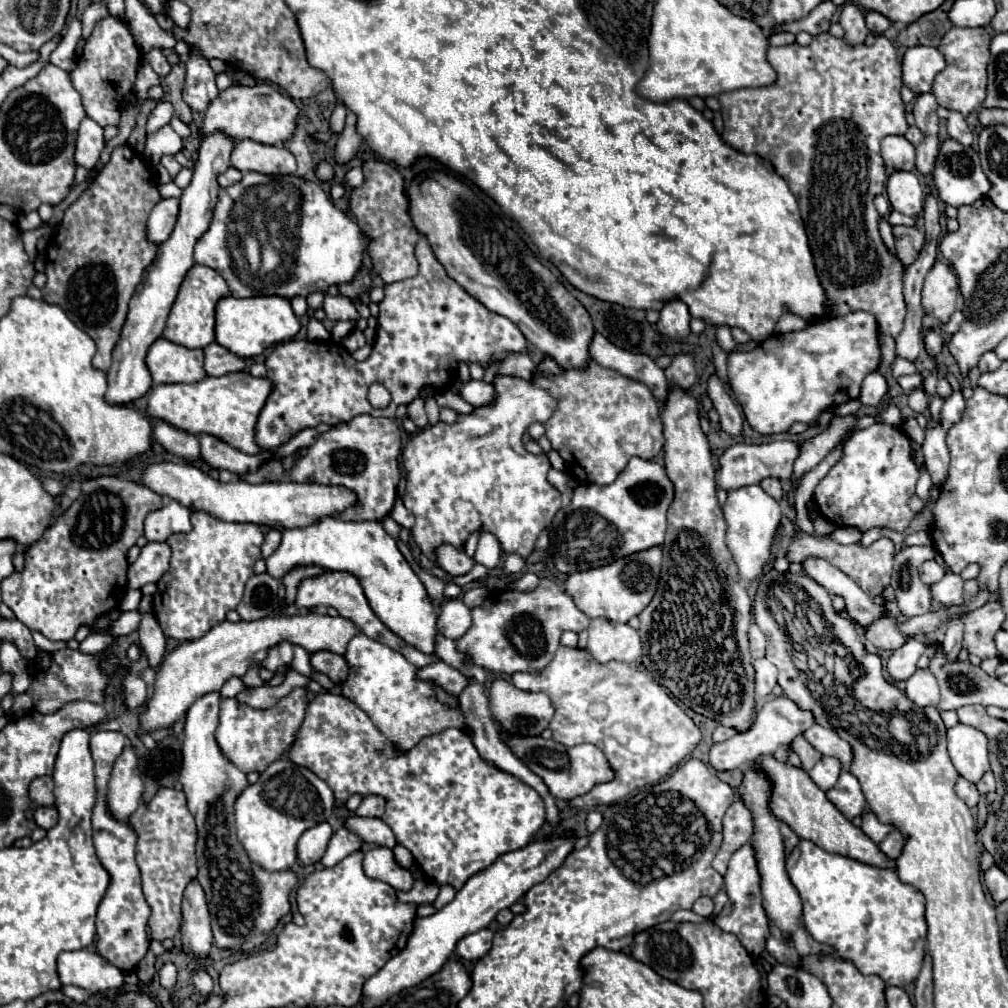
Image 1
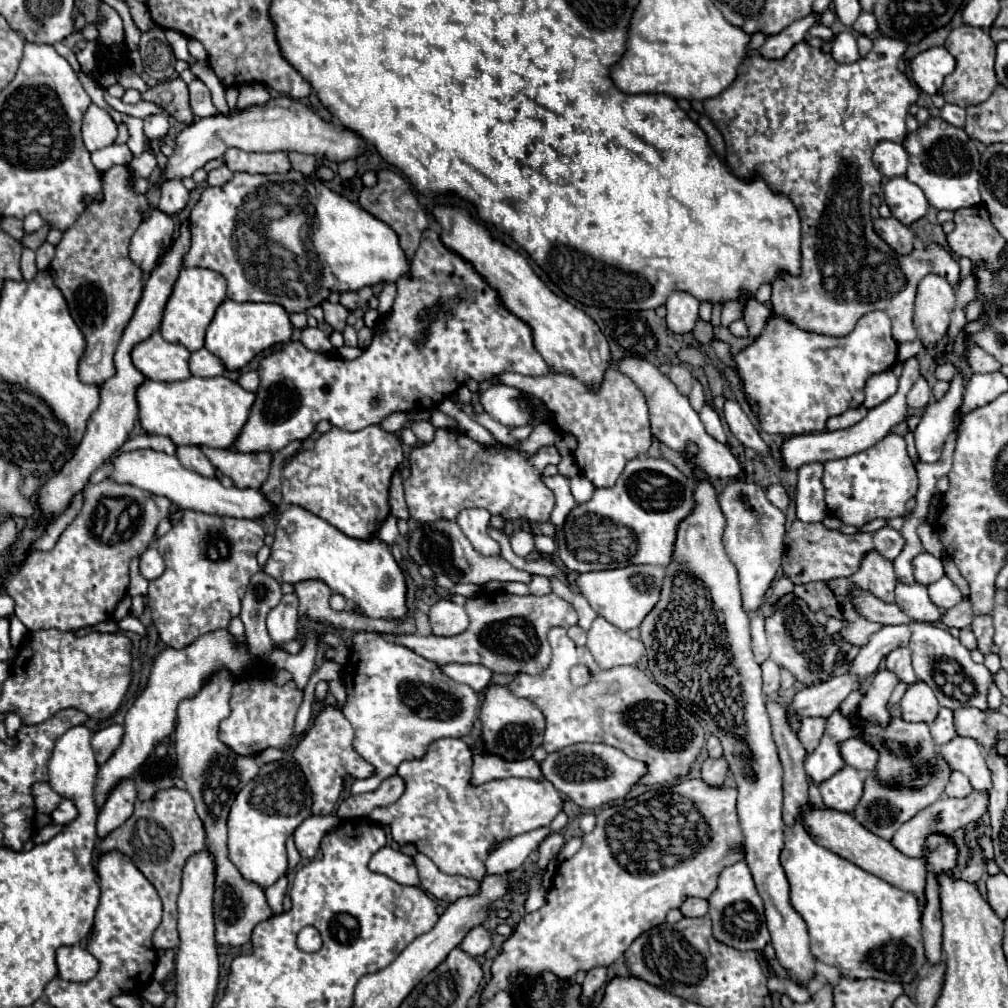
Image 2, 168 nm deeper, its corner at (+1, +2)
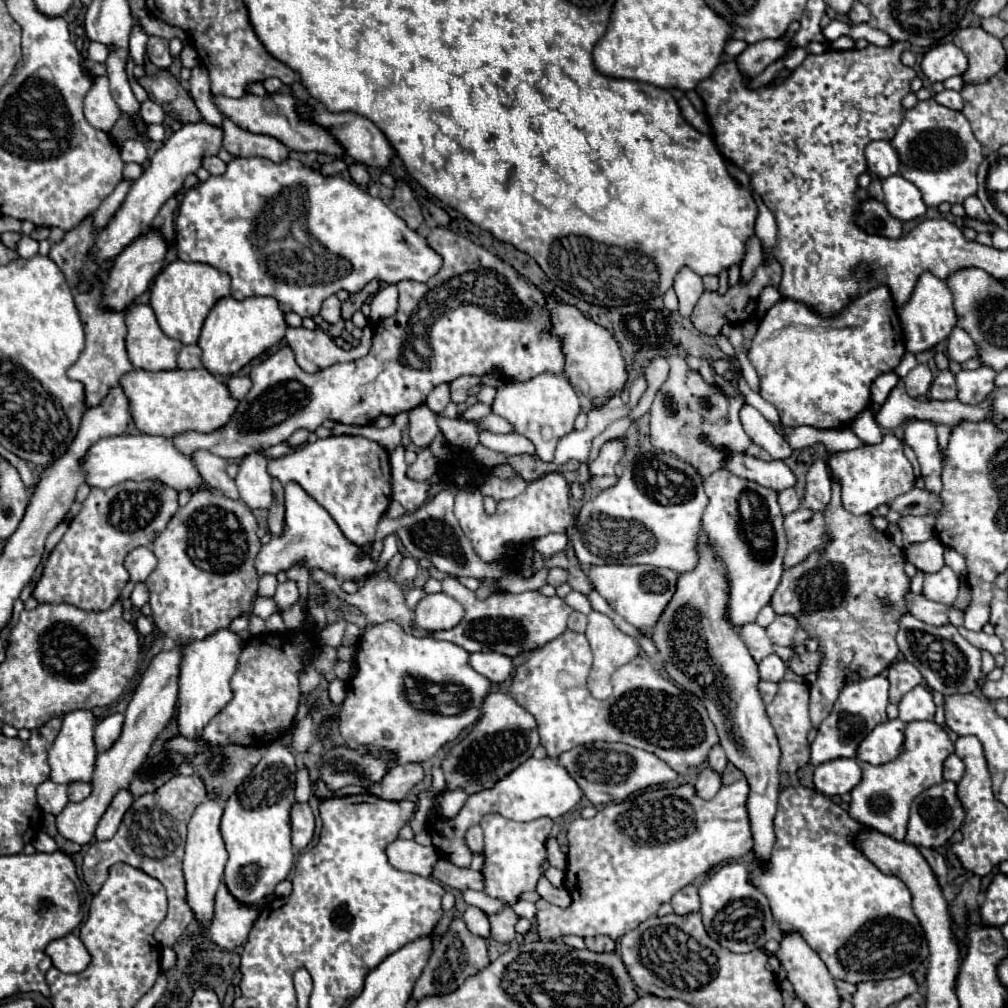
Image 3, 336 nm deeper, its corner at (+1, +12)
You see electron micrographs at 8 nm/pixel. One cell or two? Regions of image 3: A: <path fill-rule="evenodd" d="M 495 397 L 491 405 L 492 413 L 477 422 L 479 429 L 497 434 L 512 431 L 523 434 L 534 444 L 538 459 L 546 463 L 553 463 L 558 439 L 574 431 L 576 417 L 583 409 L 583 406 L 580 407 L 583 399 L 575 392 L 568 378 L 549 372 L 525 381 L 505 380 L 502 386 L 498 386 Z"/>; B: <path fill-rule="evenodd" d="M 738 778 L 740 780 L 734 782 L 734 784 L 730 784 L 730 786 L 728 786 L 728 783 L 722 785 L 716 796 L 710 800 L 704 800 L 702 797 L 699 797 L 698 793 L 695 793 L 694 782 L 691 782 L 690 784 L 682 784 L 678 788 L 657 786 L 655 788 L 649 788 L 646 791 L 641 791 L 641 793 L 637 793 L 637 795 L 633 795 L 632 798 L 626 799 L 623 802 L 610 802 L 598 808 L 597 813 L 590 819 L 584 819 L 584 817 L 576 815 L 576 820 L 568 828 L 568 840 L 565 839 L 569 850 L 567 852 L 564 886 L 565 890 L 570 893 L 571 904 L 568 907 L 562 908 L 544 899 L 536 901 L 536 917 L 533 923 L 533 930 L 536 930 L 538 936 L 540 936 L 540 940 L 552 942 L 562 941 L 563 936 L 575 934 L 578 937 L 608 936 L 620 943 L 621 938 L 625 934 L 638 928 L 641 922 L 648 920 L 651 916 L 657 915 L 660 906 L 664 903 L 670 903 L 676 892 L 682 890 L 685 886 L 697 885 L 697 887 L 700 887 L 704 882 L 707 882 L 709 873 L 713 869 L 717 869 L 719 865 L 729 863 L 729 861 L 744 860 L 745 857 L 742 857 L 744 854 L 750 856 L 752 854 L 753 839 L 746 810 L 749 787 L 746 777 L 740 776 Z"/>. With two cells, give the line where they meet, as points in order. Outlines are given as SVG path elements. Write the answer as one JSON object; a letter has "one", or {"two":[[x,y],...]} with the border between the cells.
{"A":{"two":[[492,413],[504,417],[513,426],[514,430]]},"B":"one"}

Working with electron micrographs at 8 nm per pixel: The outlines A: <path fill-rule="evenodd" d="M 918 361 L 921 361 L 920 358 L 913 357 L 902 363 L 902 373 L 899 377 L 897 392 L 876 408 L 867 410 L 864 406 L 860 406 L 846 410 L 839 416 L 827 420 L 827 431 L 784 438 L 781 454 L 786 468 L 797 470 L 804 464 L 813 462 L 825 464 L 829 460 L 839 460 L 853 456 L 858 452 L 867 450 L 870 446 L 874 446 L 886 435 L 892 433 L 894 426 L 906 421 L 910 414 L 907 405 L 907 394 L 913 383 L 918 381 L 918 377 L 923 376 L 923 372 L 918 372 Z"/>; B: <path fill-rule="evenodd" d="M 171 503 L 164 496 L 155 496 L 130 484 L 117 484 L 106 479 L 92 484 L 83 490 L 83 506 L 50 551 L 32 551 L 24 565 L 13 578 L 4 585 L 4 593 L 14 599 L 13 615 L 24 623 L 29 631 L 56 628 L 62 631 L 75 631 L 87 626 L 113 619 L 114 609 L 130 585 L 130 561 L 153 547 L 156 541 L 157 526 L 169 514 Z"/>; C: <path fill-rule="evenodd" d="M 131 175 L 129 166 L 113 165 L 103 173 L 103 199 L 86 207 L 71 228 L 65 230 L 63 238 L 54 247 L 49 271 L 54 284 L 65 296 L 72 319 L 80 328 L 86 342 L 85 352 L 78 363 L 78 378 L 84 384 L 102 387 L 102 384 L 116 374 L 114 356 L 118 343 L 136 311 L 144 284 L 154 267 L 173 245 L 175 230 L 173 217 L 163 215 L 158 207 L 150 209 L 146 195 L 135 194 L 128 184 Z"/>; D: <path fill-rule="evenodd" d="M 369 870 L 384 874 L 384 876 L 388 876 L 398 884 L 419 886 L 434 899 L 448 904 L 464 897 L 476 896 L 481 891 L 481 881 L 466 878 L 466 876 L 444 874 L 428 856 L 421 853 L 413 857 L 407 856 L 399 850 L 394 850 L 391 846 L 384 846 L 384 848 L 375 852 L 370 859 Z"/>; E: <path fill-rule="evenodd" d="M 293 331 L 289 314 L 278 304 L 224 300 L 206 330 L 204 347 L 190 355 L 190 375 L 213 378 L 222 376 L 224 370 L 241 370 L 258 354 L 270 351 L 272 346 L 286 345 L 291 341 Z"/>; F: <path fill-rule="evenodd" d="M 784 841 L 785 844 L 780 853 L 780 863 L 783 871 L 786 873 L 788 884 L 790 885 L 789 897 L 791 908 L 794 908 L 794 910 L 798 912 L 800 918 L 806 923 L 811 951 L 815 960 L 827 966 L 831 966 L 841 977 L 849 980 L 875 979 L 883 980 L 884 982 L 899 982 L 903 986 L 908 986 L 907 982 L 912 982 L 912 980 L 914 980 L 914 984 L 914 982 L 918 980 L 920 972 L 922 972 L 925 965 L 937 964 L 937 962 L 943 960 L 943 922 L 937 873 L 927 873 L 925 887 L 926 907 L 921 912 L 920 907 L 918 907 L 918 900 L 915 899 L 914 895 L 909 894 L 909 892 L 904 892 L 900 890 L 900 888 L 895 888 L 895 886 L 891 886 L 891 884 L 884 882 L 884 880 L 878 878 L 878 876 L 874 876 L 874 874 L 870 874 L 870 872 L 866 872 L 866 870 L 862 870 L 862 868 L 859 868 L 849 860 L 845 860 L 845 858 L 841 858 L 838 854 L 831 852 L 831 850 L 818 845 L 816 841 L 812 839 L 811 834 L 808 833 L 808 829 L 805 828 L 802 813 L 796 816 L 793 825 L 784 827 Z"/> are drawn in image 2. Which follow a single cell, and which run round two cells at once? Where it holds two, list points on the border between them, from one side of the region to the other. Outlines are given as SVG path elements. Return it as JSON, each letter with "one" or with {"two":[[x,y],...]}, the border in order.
{"A":{"two":[[868,410],[861,420],[849,427],[827,431]]},"B":"one","C":{"two":[[150,209],[131,235],[128,244],[129,259],[141,271],[141,280],[144,283]]},"D":{"two":[[413,857],[417,871],[419,885]]},"E":{"two":[[204,347],[216,358],[225,369]]},"F":{"two":[[922,912],[920,914],[921,936],[927,964]]}}

